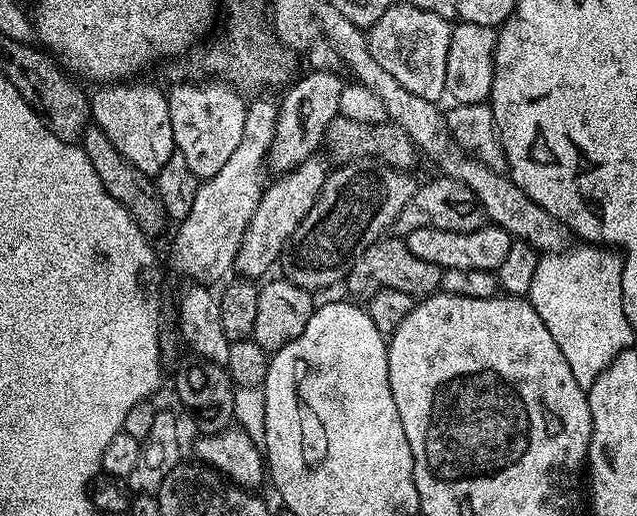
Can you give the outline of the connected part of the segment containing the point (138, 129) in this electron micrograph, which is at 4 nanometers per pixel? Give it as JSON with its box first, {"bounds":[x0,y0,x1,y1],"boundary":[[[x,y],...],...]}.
{"bounds":[90,80,177,176],"boundary":[[[124,80],[98,87],[96,94],[90,95],[91,121],[109,136],[109,141],[133,168],[152,176],[165,168],[169,156],[177,151],[173,140],[173,124],[169,120],[167,94],[143,80]]]}

